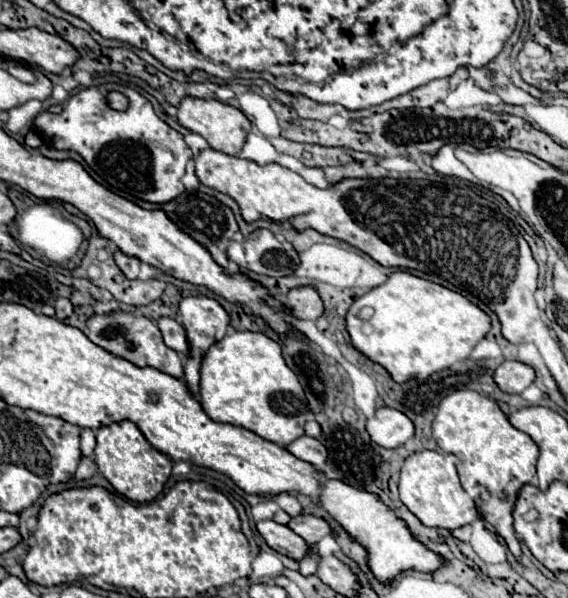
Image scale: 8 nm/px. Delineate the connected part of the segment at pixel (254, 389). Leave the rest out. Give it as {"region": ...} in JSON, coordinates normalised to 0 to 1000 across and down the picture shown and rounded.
{"region":[[[415,554],[366,584],[356,604],[352,674],[377,704],[423,711],[496,747],[535,727],[542,687],[535,651],[500,607],[493,577],[465,557]]]}

